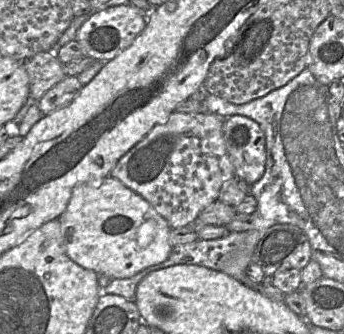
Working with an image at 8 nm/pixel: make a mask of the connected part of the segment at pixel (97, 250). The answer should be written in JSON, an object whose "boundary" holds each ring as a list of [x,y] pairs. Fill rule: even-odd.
{"boundary":[[[110,175],[99,182],[76,186],[58,219],[67,255],[98,275],[132,277],[167,260],[174,248],[166,219],[146,199]]]}

